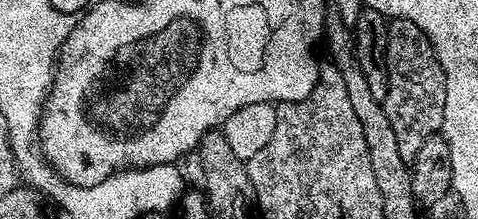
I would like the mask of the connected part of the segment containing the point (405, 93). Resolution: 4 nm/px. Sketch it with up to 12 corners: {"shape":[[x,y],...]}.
{"shape":[[389,20],[383,102],[412,162],[441,132],[445,75],[427,34]]}

